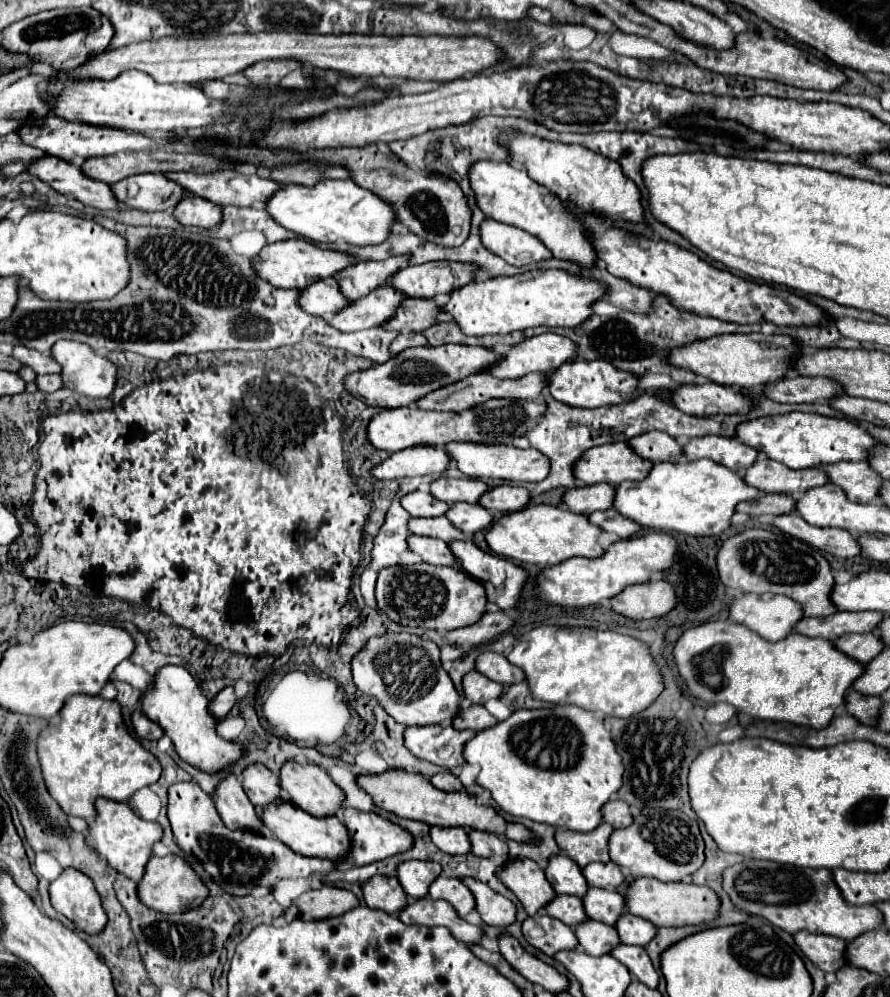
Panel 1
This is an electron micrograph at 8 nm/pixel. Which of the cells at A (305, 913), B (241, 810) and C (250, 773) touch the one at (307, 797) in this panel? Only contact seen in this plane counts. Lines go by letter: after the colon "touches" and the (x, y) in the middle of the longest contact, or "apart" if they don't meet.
A: apart
B: apart
C: touches (278, 781)

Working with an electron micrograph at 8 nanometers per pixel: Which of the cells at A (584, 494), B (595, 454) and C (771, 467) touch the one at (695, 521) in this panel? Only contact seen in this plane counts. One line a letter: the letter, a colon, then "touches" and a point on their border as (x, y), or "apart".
A: touches (613, 497)
B: touches (636, 480)
C: touches (751, 485)

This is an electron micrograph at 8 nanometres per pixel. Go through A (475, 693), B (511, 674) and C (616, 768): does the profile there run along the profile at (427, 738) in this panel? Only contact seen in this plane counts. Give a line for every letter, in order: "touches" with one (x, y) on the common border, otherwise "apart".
A: apart
B: apart
C: touches (463, 747)

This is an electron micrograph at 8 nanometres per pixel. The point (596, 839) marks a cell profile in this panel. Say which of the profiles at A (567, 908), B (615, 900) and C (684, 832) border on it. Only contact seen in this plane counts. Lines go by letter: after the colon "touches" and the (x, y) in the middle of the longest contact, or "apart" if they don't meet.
A: apart
B: apart
C: touches (607, 845)

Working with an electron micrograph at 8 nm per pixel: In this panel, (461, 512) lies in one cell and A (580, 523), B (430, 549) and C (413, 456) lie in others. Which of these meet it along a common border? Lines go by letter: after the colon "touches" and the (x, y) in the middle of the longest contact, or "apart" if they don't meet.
A: touches (491, 524)
B: apart
C: apart

